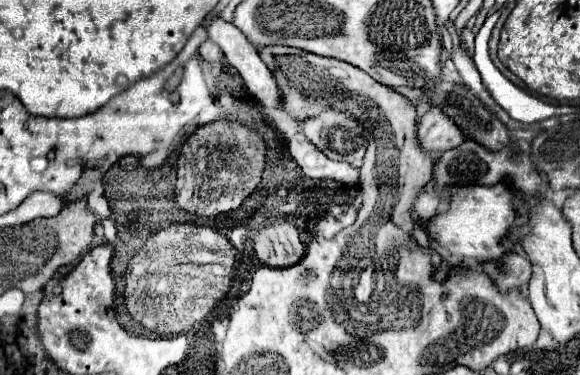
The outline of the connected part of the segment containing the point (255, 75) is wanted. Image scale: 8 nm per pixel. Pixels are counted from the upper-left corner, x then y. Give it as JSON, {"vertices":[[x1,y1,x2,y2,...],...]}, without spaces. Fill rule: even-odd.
{"vertices":[[210,16,206,20,206,30,208,38,224,50,226,60,234,68,238,68,248,90,258,100,280,100,274,74,260,60,258,50,252,44,248,44,244,34,232,22,222,20,220,16]]}

